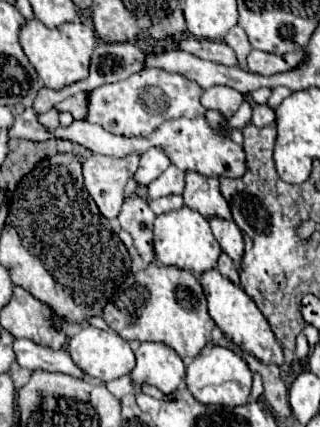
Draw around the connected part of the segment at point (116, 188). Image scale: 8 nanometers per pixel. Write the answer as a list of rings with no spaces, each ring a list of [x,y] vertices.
[[[93,154],[83,162],[83,178],[89,196],[107,220],[115,220],[123,204],[123,188],[135,174],[139,156],[131,154],[125,158],[109,158]]]

